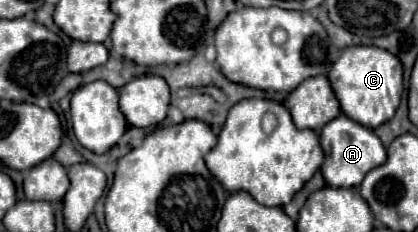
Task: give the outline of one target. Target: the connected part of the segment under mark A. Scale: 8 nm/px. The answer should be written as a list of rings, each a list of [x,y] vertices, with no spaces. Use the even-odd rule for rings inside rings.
[[[338,115],[336,119],[332,119],[332,123],[324,125],[320,143],[324,149],[324,163],[322,163],[320,171],[326,179],[326,185],[330,185],[330,187],[358,187],[360,179],[364,179],[364,175],[372,167],[378,167],[386,159],[386,149],[384,149],[382,141],[376,137],[376,133],[372,129],[348,119],[346,115]]]

